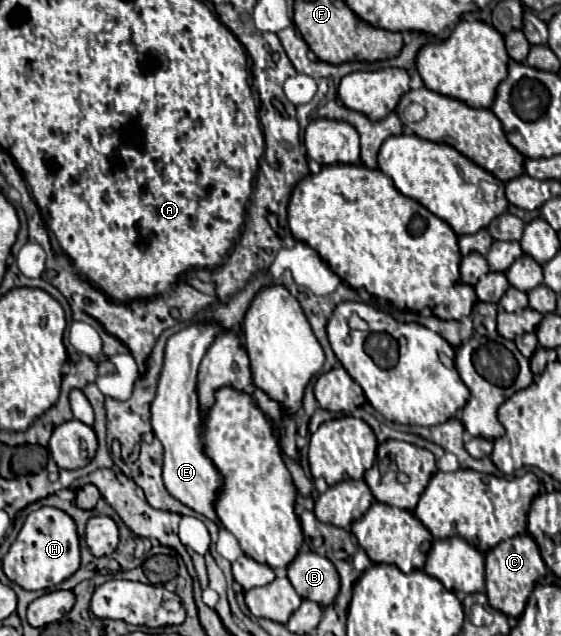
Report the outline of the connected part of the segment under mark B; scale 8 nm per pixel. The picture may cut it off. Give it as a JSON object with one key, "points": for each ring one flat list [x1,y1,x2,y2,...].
{"points":[[300,551,286,567,286,577,300,597,312,599,324,607,334,601,340,589,336,567,314,551]]}

